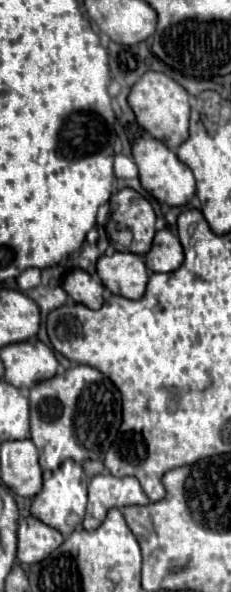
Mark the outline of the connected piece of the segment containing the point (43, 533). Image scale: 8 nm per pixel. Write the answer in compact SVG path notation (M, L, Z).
M35 516L25 518L19 524L19 546L17 546L17 558L23 564L35 564L47 558L59 544L63 542L63 536L37 520Z

